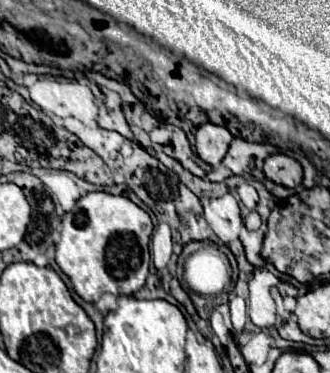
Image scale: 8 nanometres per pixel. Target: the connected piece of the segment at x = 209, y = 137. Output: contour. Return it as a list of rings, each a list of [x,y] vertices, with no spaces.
[[[211,122],[199,126],[195,138],[197,138],[195,150],[197,150],[199,158],[211,166],[217,166],[225,158],[227,148],[233,140],[233,136],[229,134],[229,130],[225,126],[217,126]]]

